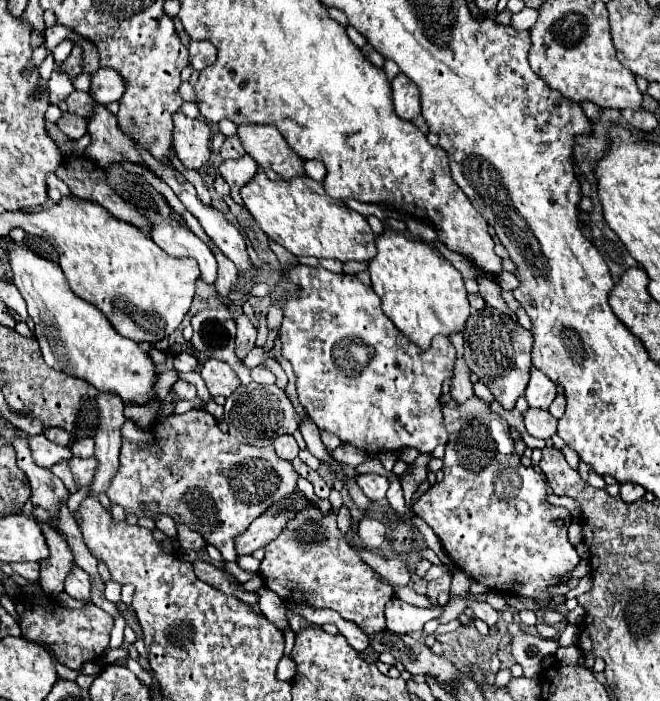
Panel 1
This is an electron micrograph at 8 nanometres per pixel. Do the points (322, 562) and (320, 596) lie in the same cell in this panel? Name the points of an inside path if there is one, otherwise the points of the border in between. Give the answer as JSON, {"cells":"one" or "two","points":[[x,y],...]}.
{"cells":"one","points":[[333,563]]}

